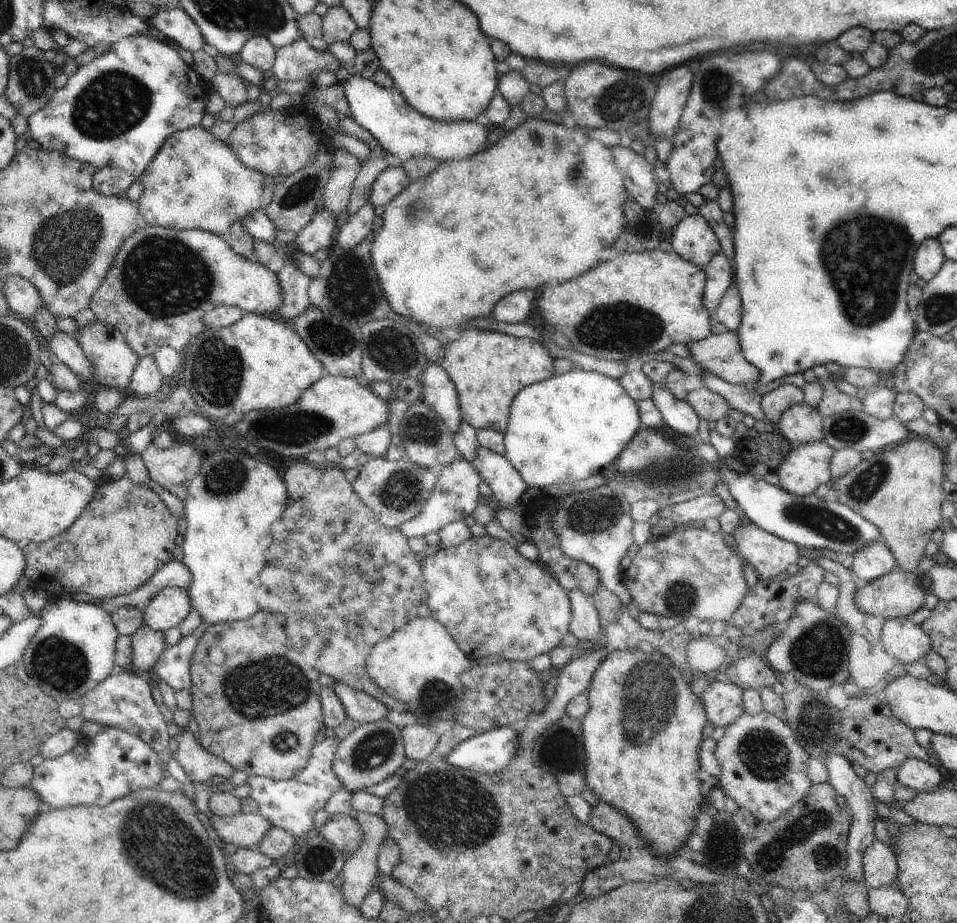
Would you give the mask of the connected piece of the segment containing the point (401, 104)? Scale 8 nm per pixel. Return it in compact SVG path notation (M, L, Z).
M358 72L352 74L340 86L344 88L353 120L372 134L387 155L398 156L401 164L418 156L436 158L440 163L462 160L472 158L488 148L490 130L484 123L477 121L448 123L427 118L409 107L397 88L392 91L392 88L377 86L372 78L362 78Z

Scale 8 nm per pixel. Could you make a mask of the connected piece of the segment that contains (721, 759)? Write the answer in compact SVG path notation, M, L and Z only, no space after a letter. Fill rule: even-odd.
M764 710L756 715L744 712L734 724L726 728L722 740L717 742L715 758L720 766L720 775L717 778L718 788L759 821L773 822L781 818L801 802L802 798L806 798L813 786L808 775L810 756L796 742L790 726L782 717L769 714Z

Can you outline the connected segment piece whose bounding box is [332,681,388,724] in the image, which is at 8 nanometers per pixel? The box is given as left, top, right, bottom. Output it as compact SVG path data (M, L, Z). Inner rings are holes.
M337 681L332 688L334 688L336 696L340 698L347 717L356 723L378 722L382 718L387 718L388 708L378 698Z

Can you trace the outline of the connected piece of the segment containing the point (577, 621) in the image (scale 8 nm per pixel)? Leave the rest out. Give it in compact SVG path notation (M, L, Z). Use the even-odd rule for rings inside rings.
M570 590L572 620L569 631L583 644L597 643L604 628L600 614L594 606L594 598L582 590Z

